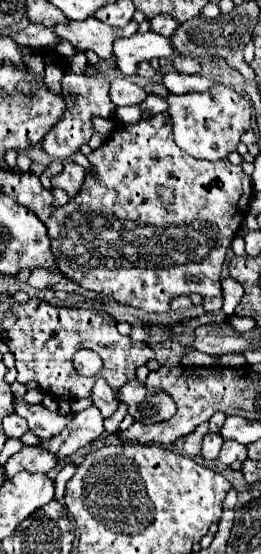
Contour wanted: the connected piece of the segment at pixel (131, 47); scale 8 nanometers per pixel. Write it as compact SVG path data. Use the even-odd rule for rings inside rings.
M155 32L133 34L133 38L117 38L117 42L113 42L115 68L123 76L133 76L137 72L137 66L145 60L167 58L171 54L173 54L171 40Z

